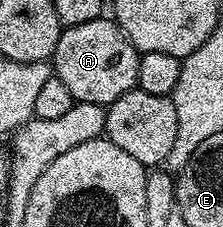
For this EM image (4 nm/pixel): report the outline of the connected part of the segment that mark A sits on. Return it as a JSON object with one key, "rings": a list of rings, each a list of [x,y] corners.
{"rings":[[[102,17],[83,25],[64,28],[59,45],[55,45],[51,67],[55,78],[71,89],[74,101],[108,105],[137,87],[139,52],[129,44],[129,38],[112,18]]]}

